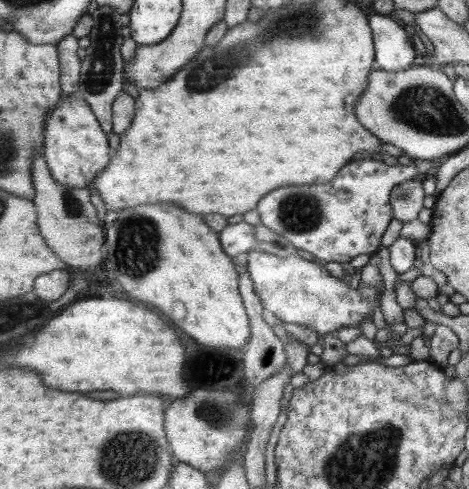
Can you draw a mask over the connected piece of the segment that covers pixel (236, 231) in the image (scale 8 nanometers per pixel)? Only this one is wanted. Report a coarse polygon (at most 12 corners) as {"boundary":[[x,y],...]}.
{"boundary":[[227,224],[218,235],[231,259],[258,249],[255,226]]}

